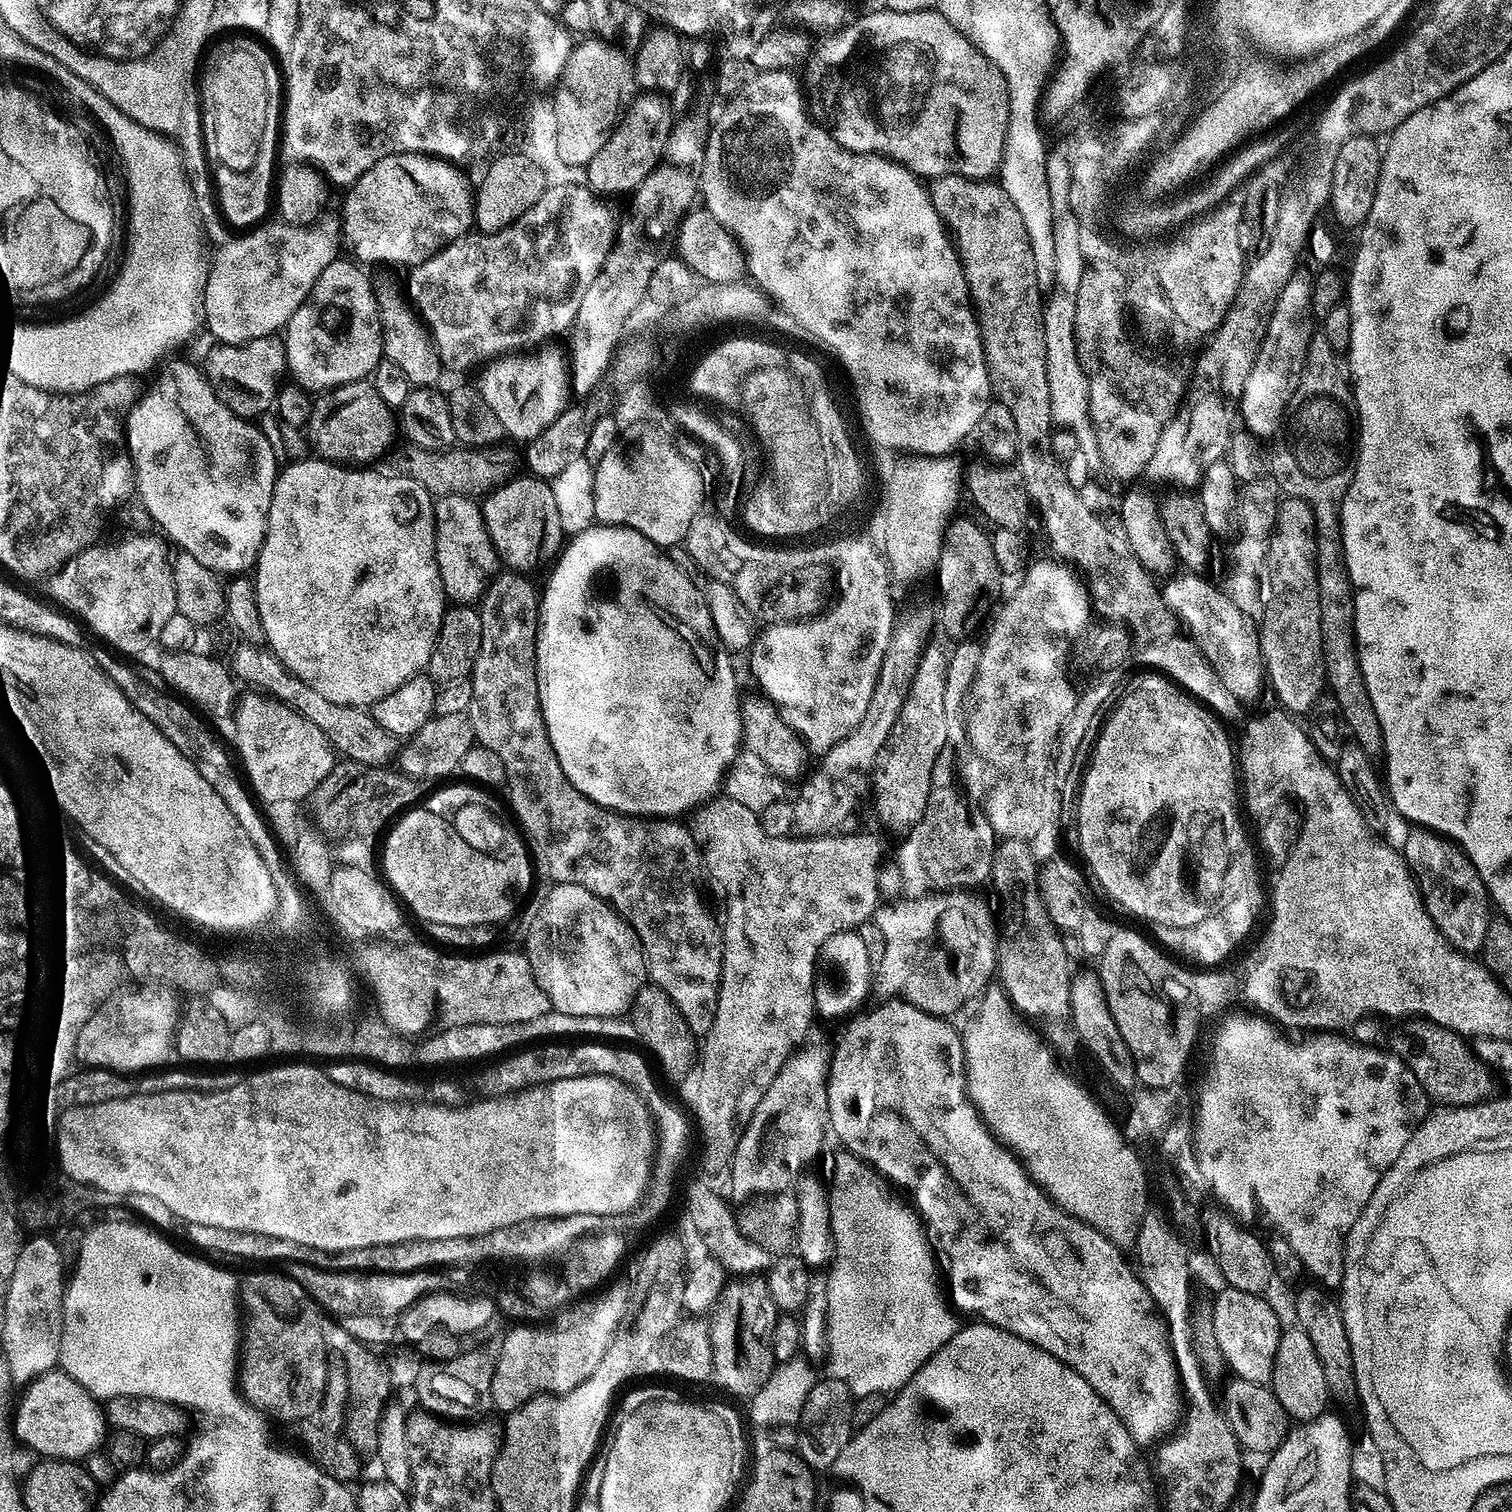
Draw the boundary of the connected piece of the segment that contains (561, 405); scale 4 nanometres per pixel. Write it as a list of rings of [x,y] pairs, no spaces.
[[[540,356],[537,360],[520,360],[524,358],[500,358],[487,369],[488,374],[478,381],[480,393],[486,398],[486,404],[498,414],[505,433],[516,440],[527,442],[538,438],[554,418],[558,418],[569,407],[570,400],[570,368],[560,356]]]

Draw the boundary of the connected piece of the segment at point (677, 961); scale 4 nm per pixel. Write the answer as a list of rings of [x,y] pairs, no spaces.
[[[520,570],[501,571],[489,583],[486,595],[478,604],[480,617],[482,618],[482,650],[472,667],[470,679],[474,686],[474,698],[470,702],[466,713],[476,735],[476,743],[484,748],[494,750],[494,754],[498,754],[498,758],[502,758],[502,766],[506,766],[504,784],[506,789],[508,788],[508,800],[512,803],[510,812],[518,821],[519,827],[523,829],[522,835],[530,849],[530,855],[535,867],[545,869],[550,874],[552,881],[557,884],[586,886],[586,890],[590,890],[590,894],[594,894],[607,902],[630,925],[634,930],[634,934],[640,940],[640,945],[644,951],[644,961],[648,967],[648,980],[659,986],[662,990],[666,990],[670,1002],[674,1002],[678,1014],[682,1014],[682,1018],[690,1031],[694,1034],[703,1034],[710,1030],[710,1026],[714,1022],[714,1014],[716,1013],[718,990],[720,989],[720,971],[722,970],[722,954],[724,953],[724,934],[717,919],[715,922],[708,914],[708,910],[703,902],[700,901],[700,872],[702,876],[700,848],[696,844],[696,839],[692,837],[691,831],[685,825],[683,828],[680,822],[677,822],[675,819],[652,818],[647,822],[641,822],[635,816],[626,816],[622,812],[611,812],[610,809],[598,806],[590,798],[586,798],[586,794],[574,790],[574,786],[570,786],[570,778],[566,778],[566,774],[562,774],[562,766],[558,766],[558,754],[554,754],[554,746],[550,746],[546,722],[542,718],[542,710],[538,702],[536,635],[540,629],[540,597],[542,592],[538,584],[536,588],[535,582],[530,577],[523,576],[522,573],[523,571]]]

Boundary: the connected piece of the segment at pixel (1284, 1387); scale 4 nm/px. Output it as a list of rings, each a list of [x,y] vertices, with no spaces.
[[[1289,1326],[1281,1331],[1278,1350],[1274,1354],[1274,1374],[1270,1387],[1278,1402],[1282,1402],[1282,1410],[1286,1410],[1286,1414],[1293,1421],[1313,1420],[1329,1407],[1326,1370],[1318,1354],[1314,1354],[1314,1342],[1310,1342],[1310,1338],[1301,1328]]]

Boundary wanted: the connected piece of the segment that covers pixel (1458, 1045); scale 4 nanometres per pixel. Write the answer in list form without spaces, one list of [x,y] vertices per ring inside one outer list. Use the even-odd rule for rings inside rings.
[[[1423,1018],[1413,1019],[1409,1024],[1412,1025],[1408,1028],[1403,1059],[1416,1076],[1416,1083],[1437,1100],[1437,1105],[1460,1108],[1464,1104],[1481,1103],[1493,1095],[1493,1073],[1472,1053],[1472,1045],[1465,1037]]]

